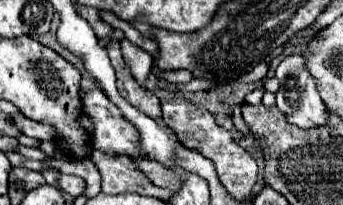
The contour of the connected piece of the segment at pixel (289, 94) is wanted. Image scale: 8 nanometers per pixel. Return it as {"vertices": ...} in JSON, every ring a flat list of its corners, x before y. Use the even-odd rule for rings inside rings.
{"vertices":[[294,48,290,56,286,56,276,68,276,78,280,82,280,90,276,92,276,106,286,114,290,124,296,124,298,128,312,128,312,126,324,124,326,106,320,100,320,94,316,92,316,80,312,80,310,72,306,70,304,52,298,52,298,50,304,50,304,48]]}

